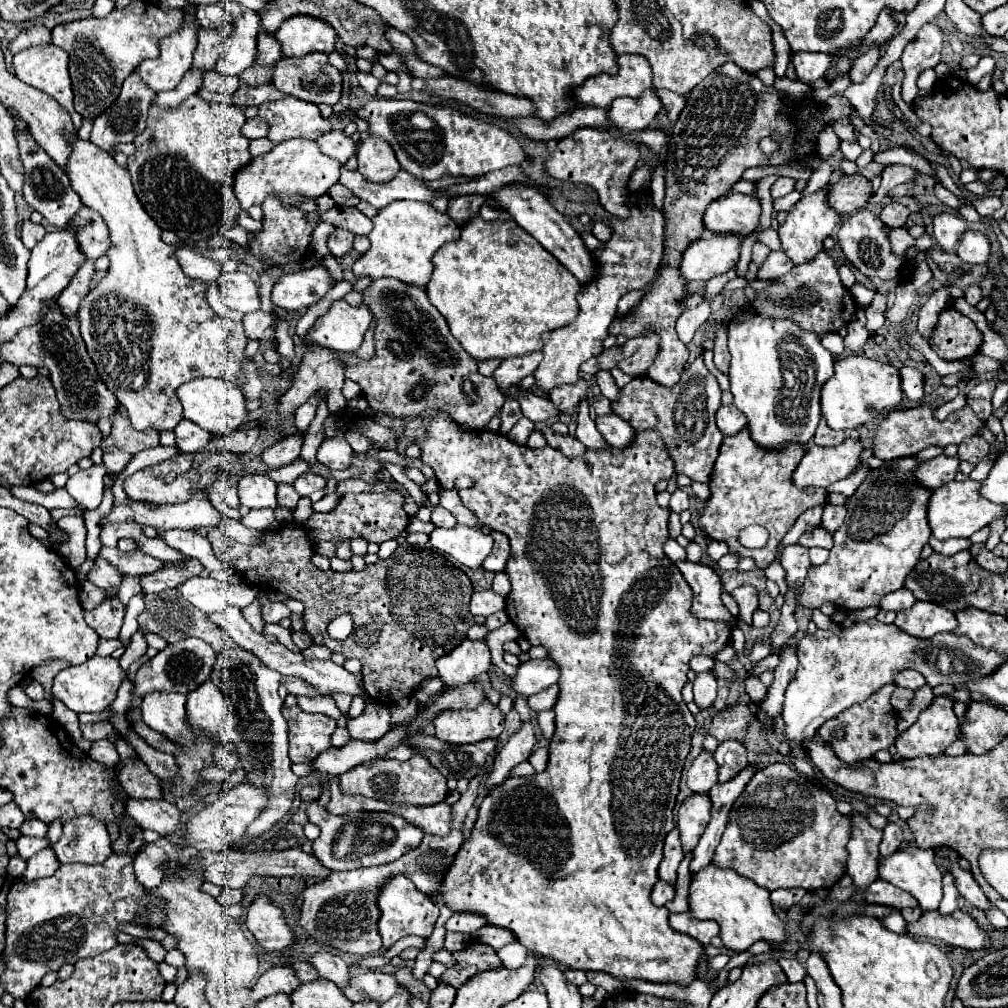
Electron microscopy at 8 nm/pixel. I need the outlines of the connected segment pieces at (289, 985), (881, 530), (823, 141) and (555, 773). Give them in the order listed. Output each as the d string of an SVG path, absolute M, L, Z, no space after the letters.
M272 967L258 977L256 985L250 989L250 999L258 1003L264 997L270 997L272 993L292 993L298 985L300 979L290 967Z
M916 455L892 459L872 469L854 495L846 499L848 513L842 527L834 533L834 547L830 549L828 561L810 567L800 595L794 589L788 589L784 595L778 625L772 631L772 651L782 649L788 637L794 635L794 609L798 605L816 609L830 601L836 609L856 611L874 607L886 593L904 587L906 575L918 563L920 551L932 535L926 521L926 501L930 501L932 491L922 489L914 477L914 469L920 463Z
M830 127L822 129L822 133L818 135L818 153L820 153L820 157L824 161L830 159L839 148L839 143L840 139Z
M438 411L434 419L426 425L426 435L416 437L414 443L422 449L422 463L434 469L438 485L442 489L452 489L454 479L460 475L476 479L474 487L460 491L464 507L470 509L482 525L504 533L510 539L512 547L512 555L506 565L506 575L512 583L512 591L506 597L506 613L532 645L546 647L548 655L560 665L560 695L554 705L556 733L550 741L548 769L530 777L510 777L484 797L470 839L466 839L462 843L462 849L458 849L450 871L446 871L446 877L442 879L442 889L438 889L438 893L434 893L432 897L438 905L448 905L454 913L482 915L488 925L512 931L516 941L520 941L530 953L536 953L540 957L552 957L554 961L570 965L572 969L604 971L618 979L636 977L658 983L674 981L680 985L688 985L696 979L696 963L700 957L704 957L704 947L688 935L676 933L668 925L670 911L666 907L652 905L650 891L658 881L658 863L662 861L664 837L674 829L672 807L678 795L680 773L684 767L684 759L690 751L690 739L696 727L694 715L688 711L682 699L682 687L688 681L686 673L690 669L688 661L694 655L714 657L720 649L724 649L730 639L730 627L724 625L724 621L704 621L690 615L692 589L662 549L668 541L666 523L670 517L670 509L656 505L654 485L662 479L668 481L674 475L674 461L666 453L664 441L658 437L658 433L646 431L634 435L634 445L630 445L630 449L586 449L586 463L592 465L592 469L588 469L586 463L562 457L562 453L558 453L558 449L552 449L550 445L542 449L530 449L526 445L512 443L502 433L462 431L462 427L448 413Z

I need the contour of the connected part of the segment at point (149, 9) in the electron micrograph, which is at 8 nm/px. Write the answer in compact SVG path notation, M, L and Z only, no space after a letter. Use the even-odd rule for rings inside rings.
M132 1L126 9L114 9L106 19L80 19L64 25L56 25L52 29L52 43L70 55L70 77L74 89L74 109L84 119L94 119L104 113L118 97L122 89L122 81L142 63L142 59L158 57L158 41L182 25L182 9L162 11L158 5L146 1Z

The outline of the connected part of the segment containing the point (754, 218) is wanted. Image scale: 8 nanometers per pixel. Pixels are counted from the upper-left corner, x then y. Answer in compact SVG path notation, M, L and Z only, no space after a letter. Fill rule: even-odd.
M730 193L706 209L704 225L714 233L738 233L746 237L760 227L760 213L758 197Z

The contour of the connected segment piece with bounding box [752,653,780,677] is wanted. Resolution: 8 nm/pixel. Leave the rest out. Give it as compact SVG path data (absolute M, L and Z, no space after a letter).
M774 653L774 655L768 655L766 659L762 659L758 665L756 665L756 669L754 669L754 673L752 675L760 675L760 671L766 671L766 669L774 669L776 665L780 663L780 657L778 657L778 653Z

